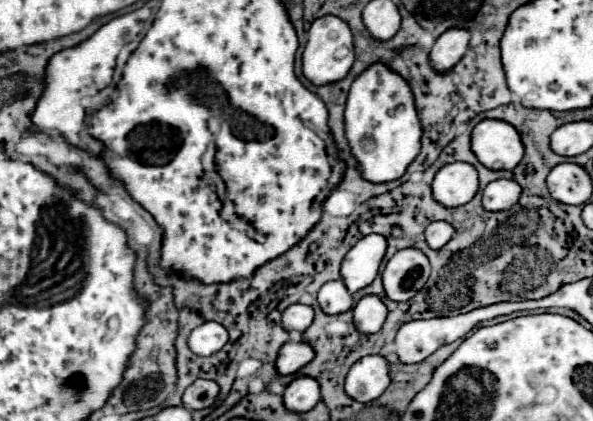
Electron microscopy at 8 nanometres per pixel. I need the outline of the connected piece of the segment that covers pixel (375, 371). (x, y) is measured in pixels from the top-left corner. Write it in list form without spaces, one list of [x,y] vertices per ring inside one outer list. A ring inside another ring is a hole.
[[[368,355],[350,367],[344,381],[344,391],[360,403],[370,403],[378,399],[388,385],[390,377],[386,359],[380,355]]]

